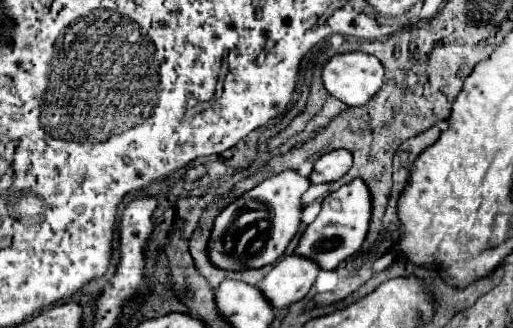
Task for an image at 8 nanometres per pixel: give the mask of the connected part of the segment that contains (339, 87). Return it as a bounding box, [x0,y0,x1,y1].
[323,52,383,106]

